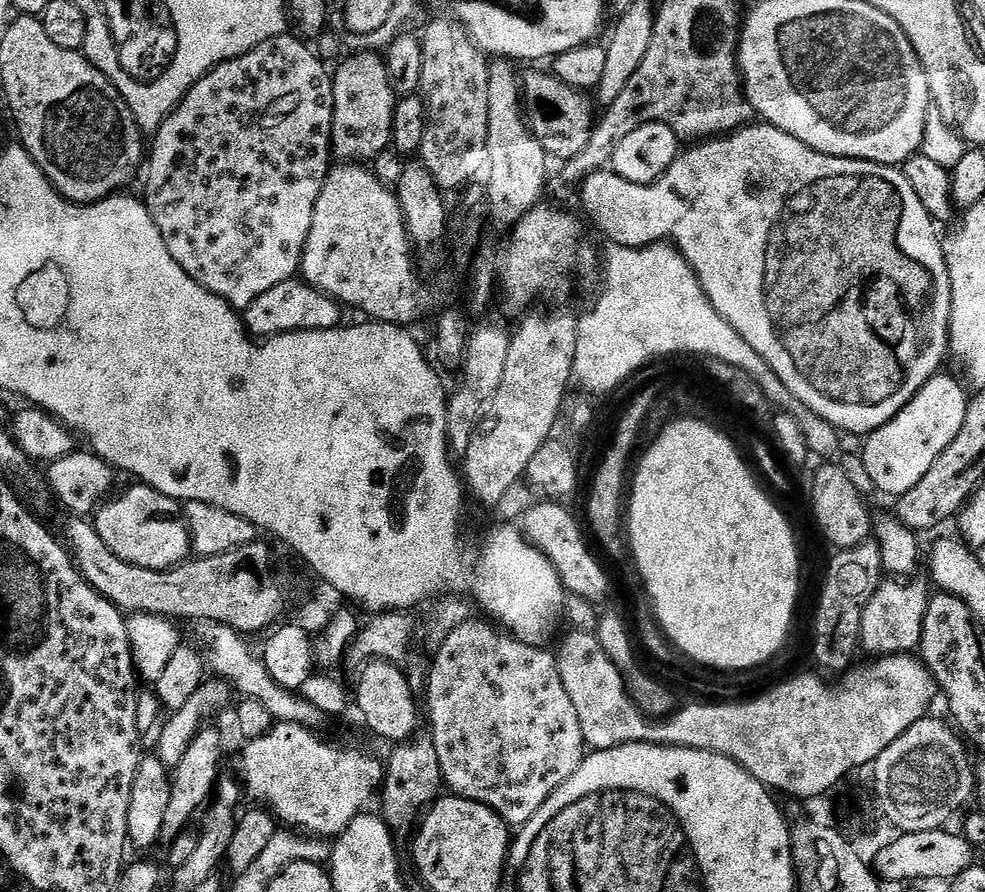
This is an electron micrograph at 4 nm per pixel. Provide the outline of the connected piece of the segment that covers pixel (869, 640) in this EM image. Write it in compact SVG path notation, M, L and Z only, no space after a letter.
M883 581L866 604L866 609L862 612L859 645L870 656L905 655L913 653L919 647L930 591L928 592L927 583L924 585L918 581Z

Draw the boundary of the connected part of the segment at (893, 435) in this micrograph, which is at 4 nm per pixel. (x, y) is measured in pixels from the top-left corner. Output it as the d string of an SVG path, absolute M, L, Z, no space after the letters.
M939 372L932 376L899 414L865 437L860 453L881 495L898 498L912 490L962 430L969 397L956 379L945 374Z

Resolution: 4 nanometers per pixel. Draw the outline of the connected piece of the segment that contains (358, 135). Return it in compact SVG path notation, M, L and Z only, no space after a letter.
M357 51L348 57L332 77L332 151L344 162L372 162L368 160L382 155L393 143L392 127L398 97L390 82L385 57L379 51Z

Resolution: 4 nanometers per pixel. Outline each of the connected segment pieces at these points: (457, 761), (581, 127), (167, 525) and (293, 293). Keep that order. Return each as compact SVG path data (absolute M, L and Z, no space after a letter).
M468 619L456 629L450 630L447 636L439 641L440 649L437 650L436 657L432 660L432 669L428 672L426 720L427 723L428 720L432 723L430 735L438 750L438 762L442 766L445 785L457 796L463 796L466 800L473 800L492 808L509 826L519 826L525 824L543 806L546 798L566 778L570 778L570 774L574 774L574 770L578 770L578 766L584 761L586 755L586 745L582 726L578 722L578 714L574 710L574 702L570 702L570 694L566 694L566 686L562 686L557 657L553 653L551 656L550 653L544 652L548 650L543 647L535 648L529 644L523 644L515 636L501 630L495 623L489 622L487 619L484 620Z
M551 71L528 72L522 76L522 103L532 137L544 147L553 161L573 160L590 142L594 127L592 104L579 88L566 86Z
M139 482L133 483L133 488L125 490L121 496L113 495L111 498L105 499L103 503L96 508L94 512L94 523L98 534L102 538L102 542L106 542L106 546L110 546L110 550L114 550L114 554L118 554L118 558L122 558L126 562L130 562L134 566L146 566L150 570L166 570L167 568L176 568L178 565L184 563L185 560L189 559L193 555L193 543L192 543L192 532L189 528L189 524L185 519L185 513L182 511L181 501L170 498L164 492L156 492L149 484L141 484Z
M293 278L274 286L274 290L266 290L262 298L254 298L254 302L243 309L242 319L253 337L271 338L287 332L317 332L341 327L340 311L340 301L327 296L302 278Z

